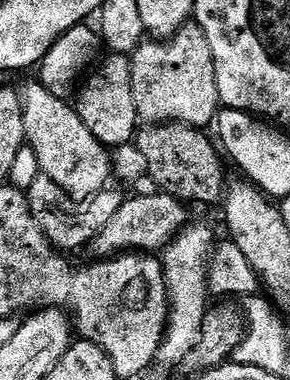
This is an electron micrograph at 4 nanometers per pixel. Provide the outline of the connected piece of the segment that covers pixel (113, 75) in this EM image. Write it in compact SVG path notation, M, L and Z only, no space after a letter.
M111 53L110 58L103 57L100 65L91 73L89 77L81 83L77 91L78 102L76 109L80 120L84 122L92 136L96 138L104 147L114 148L122 146L125 142L133 143L140 129L140 119L136 100L132 100L132 72L130 71L130 59L125 54Z

